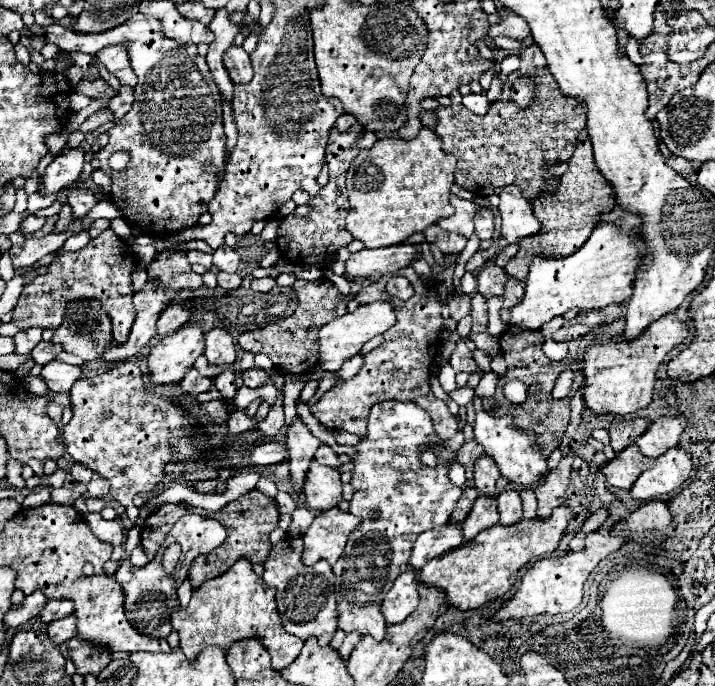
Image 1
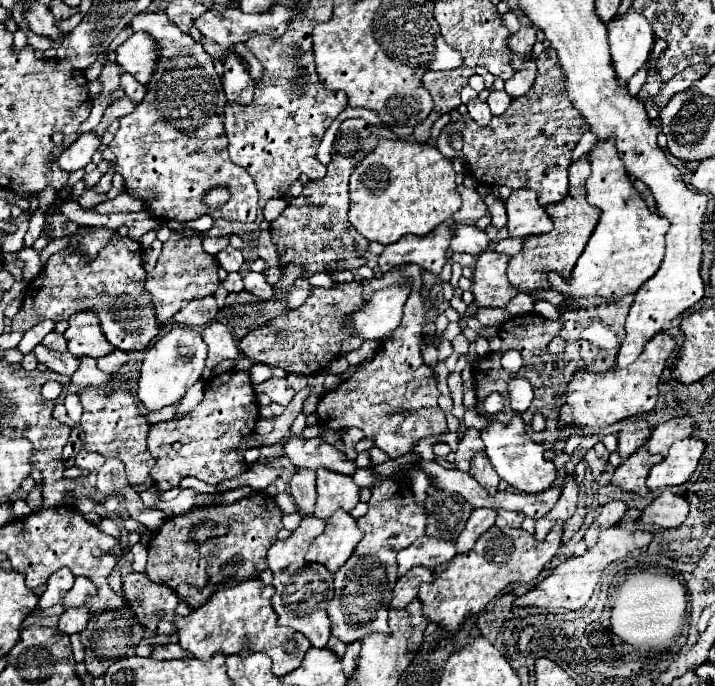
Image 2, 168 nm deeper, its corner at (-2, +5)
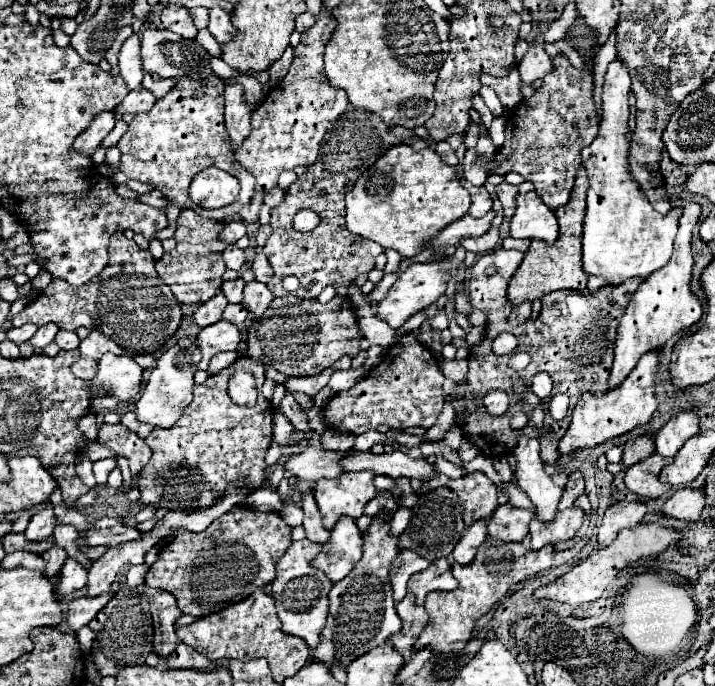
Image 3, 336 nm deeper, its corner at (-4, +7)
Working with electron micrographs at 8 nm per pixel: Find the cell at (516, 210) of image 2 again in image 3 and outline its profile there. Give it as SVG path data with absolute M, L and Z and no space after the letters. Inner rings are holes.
M530 191L516 197L516 213L510 221L510 235L514 239L540 239L554 243L558 239L558 221L552 209Z

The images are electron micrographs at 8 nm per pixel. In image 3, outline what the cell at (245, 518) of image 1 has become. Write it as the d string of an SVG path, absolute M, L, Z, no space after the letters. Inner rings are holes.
M236 505L212 521L206 531L180 531L170 543L166 543L160 549L158 561L148 569L146 585L172 593L182 613L194 617L216 613L274 579L274 565L292 543L290 531L292 527L284 523L280 513L264 513Z

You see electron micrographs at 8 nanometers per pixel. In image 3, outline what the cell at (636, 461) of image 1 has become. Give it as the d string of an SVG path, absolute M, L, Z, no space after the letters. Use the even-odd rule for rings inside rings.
M654 453L652 457L646 457L644 461L632 465L626 469L624 475L624 483L626 487L640 495L642 499L658 499L660 495L664 495L666 491L670 491L672 487L666 483L658 481L658 473L664 465L668 465L672 459L664 459L658 453Z

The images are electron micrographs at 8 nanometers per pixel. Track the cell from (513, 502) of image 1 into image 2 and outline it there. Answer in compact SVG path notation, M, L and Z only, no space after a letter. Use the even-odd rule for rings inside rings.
M500 509L498 517L496 517L496 527L520 527L522 521L524 521L524 517L526 517L524 513Z

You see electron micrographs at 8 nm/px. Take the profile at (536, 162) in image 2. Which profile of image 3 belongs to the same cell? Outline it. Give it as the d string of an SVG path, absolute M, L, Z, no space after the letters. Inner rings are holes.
M566 55L554 57L552 63L552 73L542 79L534 95L524 99L506 117L506 141L488 161L488 173L520 173L526 181L532 181L540 199L556 209L568 203L576 171L582 163L580 149L590 145L598 133L598 113L592 99L592 73L572 67Z

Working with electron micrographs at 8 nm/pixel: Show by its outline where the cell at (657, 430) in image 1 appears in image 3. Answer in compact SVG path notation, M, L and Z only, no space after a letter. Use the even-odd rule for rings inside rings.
M682 411L672 417L656 435L656 453L662 457L674 457L678 449L684 445L686 439L696 435L698 429L698 415L694 411Z

